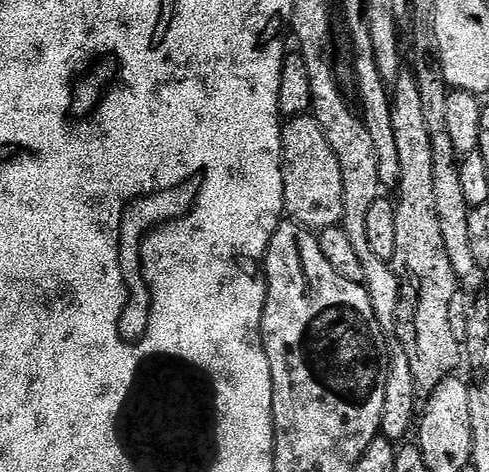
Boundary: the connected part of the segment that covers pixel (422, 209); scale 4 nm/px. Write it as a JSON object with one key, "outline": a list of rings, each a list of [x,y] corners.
{"outline":[[[403,74],[394,81],[391,96],[392,122],[397,149],[401,158],[401,174],[395,206],[395,253],[389,256],[401,286],[399,325],[395,331],[397,343],[409,358],[415,387],[430,394],[445,377],[452,375],[461,364],[461,340],[455,337],[451,325],[451,307],[455,291],[460,291],[458,277],[446,250],[445,237],[438,217],[436,191],[433,182],[433,148],[430,146],[429,126],[425,124],[424,103],[414,75]]]}

